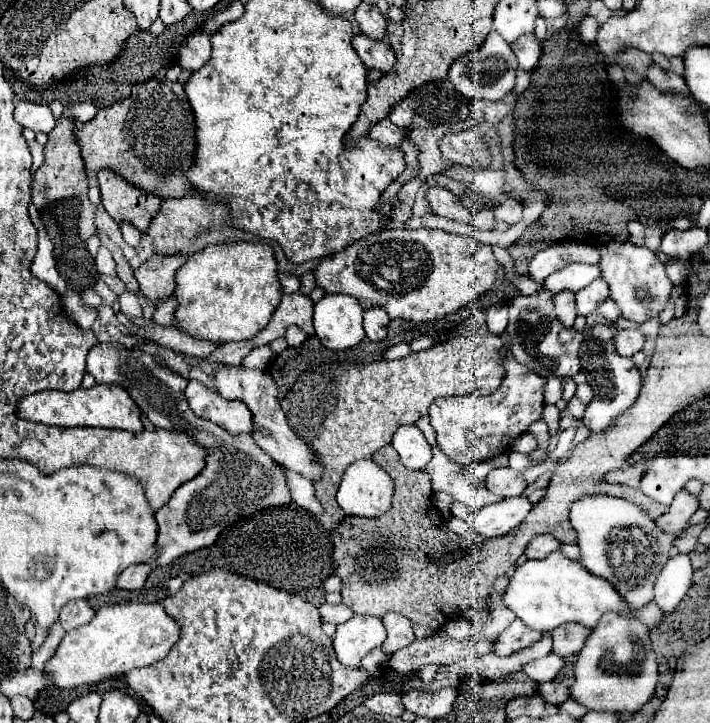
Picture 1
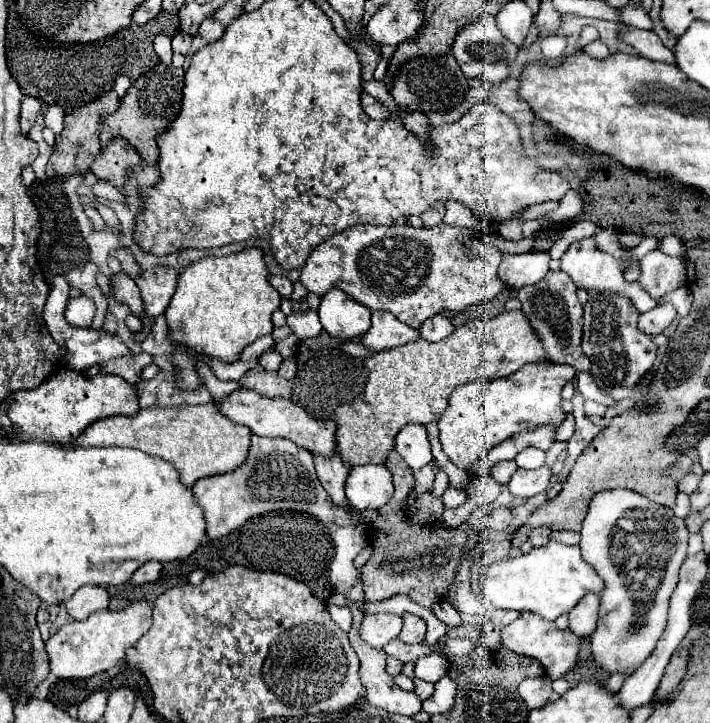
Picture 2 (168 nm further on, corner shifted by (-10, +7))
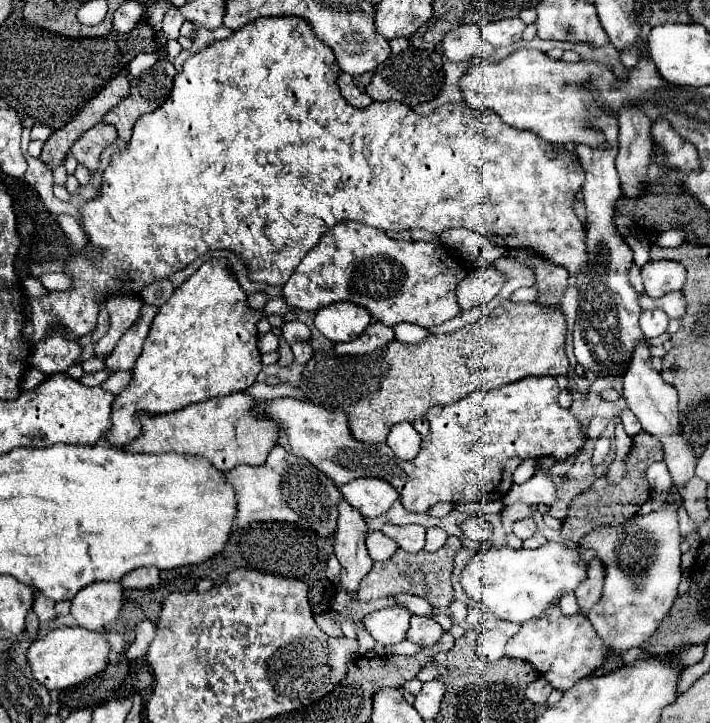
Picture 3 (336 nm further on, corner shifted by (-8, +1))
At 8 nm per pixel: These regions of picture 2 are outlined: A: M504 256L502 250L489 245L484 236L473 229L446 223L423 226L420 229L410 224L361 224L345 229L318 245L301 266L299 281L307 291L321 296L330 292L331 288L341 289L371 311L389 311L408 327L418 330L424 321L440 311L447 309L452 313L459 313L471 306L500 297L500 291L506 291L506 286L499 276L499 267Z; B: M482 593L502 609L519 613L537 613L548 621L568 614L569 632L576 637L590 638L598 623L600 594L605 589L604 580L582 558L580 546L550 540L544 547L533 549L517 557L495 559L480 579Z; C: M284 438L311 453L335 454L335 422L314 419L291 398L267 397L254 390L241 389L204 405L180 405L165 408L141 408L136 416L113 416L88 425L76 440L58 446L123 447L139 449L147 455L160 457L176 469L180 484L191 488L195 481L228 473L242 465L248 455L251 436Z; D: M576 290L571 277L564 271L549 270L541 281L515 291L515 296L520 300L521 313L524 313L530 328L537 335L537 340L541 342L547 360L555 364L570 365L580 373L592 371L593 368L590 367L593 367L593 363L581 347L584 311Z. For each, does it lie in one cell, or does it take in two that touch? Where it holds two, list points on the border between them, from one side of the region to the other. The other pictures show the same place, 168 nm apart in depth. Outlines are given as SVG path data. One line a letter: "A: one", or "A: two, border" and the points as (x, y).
A: one
B: two, border (599, 594), (588, 593), (567, 613)
C: two, border (214, 402), (216, 408), (225, 417), (245, 425), (253, 433)
D: one

